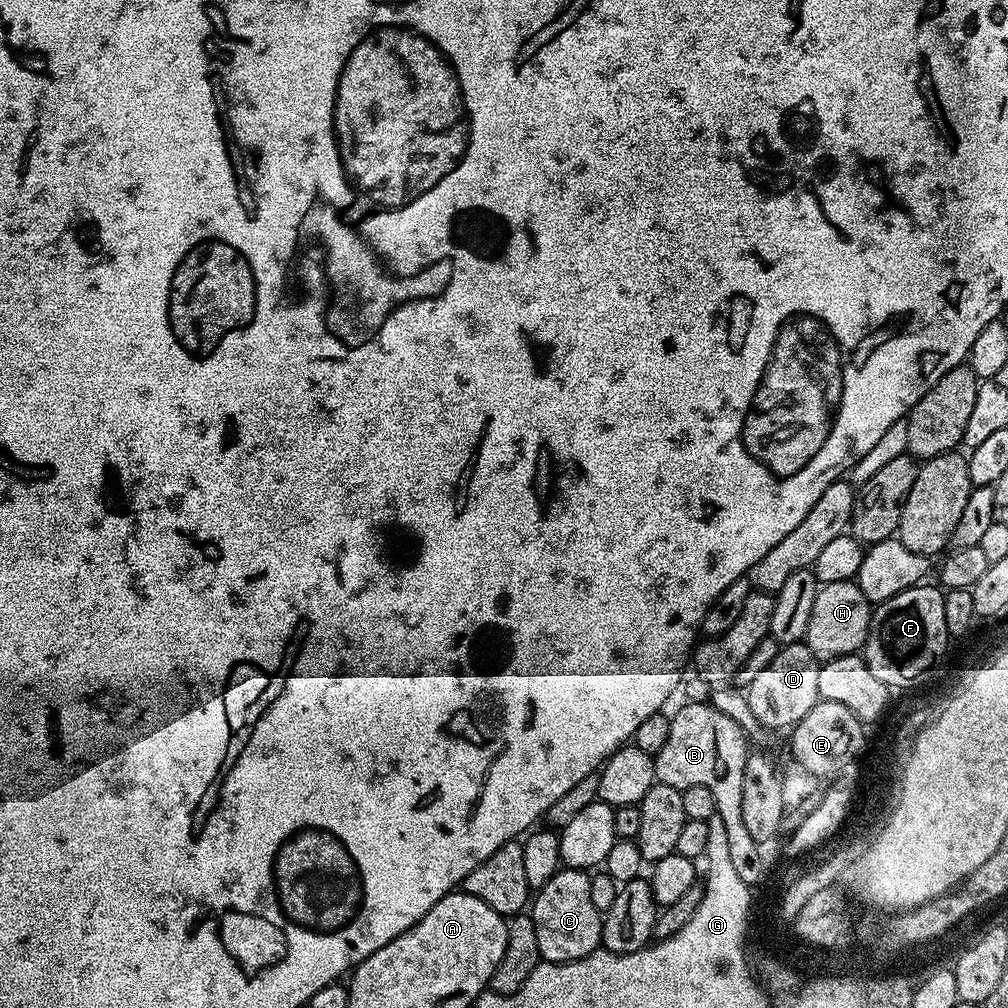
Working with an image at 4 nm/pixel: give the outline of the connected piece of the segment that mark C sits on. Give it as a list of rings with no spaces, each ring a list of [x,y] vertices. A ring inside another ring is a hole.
[[[561,867],[535,893],[530,904],[534,922],[534,934],[538,934],[538,950],[541,961],[550,964],[565,964],[581,960],[601,947],[604,935],[602,913],[590,902],[591,875],[578,868]]]

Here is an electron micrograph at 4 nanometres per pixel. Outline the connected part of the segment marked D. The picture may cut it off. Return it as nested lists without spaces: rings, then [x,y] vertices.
[[[807,643],[785,644],[778,654],[774,654],[774,662],[766,666],[746,686],[746,695],[750,714],[754,714],[757,725],[764,728],[784,728],[790,730],[822,699],[822,690],[818,686],[818,670],[821,661],[807,646]]]

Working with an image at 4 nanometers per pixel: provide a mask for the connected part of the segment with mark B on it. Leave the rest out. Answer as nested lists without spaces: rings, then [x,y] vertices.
[[[711,703],[688,704],[680,708],[672,716],[668,724],[668,737],[660,749],[655,749],[654,759],[656,762],[656,778],[659,783],[666,786],[674,786],[678,789],[689,788],[690,786],[706,786],[710,794],[714,794],[716,803],[716,815],[722,817],[725,822],[726,838],[730,842],[730,859],[734,871],[742,877],[742,882],[749,886],[757,886],[764,880],[764,871],[770,866],[764,854],[760,852],[760,844],[754,842],[750,835],[750,829],[742,818],[742,774],[746,774],[746,758],[750,751],[748,745],[749,733],[734,718],[722,714],[722,710],[713,708]]]

